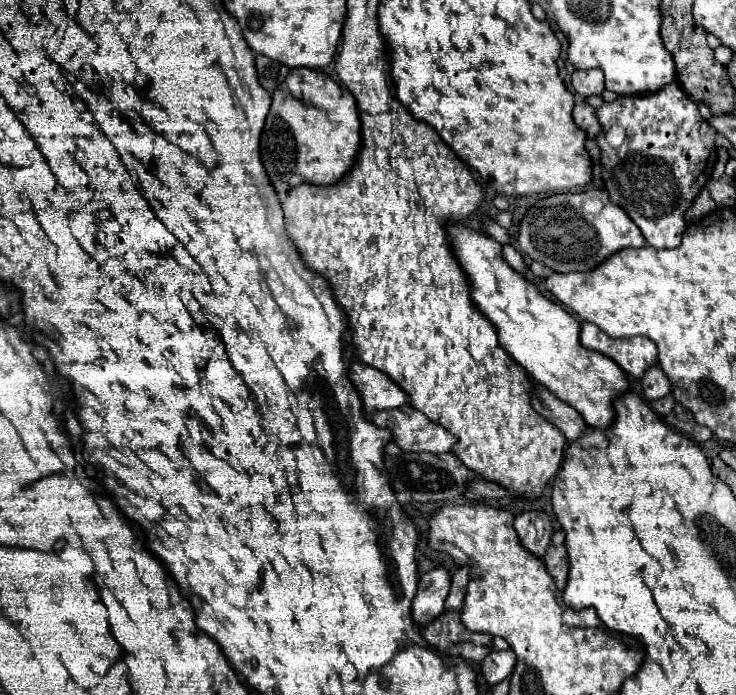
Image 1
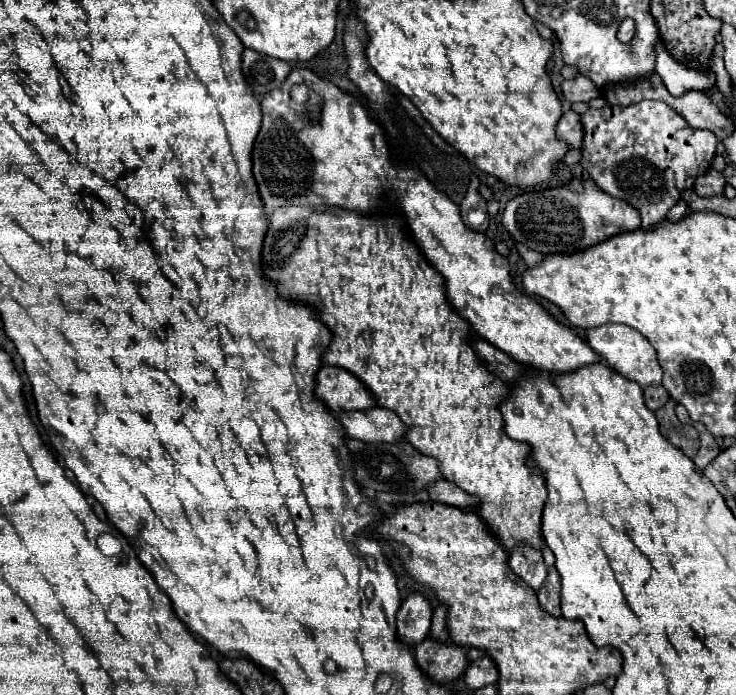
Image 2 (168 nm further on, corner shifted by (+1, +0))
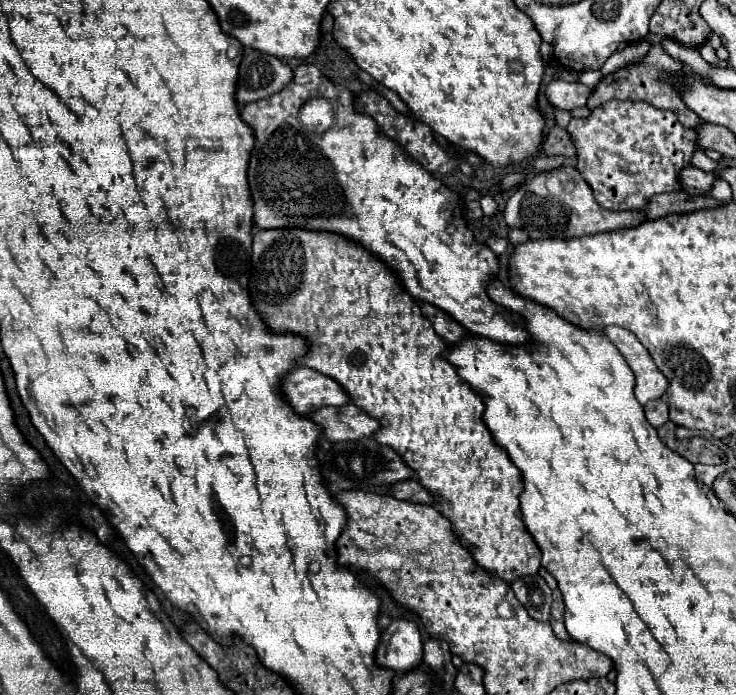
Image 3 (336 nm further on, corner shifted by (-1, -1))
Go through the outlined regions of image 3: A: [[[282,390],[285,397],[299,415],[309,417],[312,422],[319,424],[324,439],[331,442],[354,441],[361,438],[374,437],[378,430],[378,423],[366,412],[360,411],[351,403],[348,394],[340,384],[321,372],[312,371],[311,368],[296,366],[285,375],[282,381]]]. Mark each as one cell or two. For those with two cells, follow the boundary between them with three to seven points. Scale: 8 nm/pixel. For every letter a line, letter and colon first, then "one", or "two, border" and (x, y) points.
A: two, border (350, 403), (344, 405), (325, 405), (316, 408), (309, 416)

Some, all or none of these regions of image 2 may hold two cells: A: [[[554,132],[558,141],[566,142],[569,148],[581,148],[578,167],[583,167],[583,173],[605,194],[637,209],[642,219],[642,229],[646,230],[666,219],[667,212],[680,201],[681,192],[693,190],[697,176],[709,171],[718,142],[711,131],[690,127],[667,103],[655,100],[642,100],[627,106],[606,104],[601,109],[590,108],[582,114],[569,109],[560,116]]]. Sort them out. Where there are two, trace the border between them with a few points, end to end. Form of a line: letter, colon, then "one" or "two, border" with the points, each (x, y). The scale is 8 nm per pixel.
A: two, border (580, 114), (579, 119), (583, 133), (581, 147)

